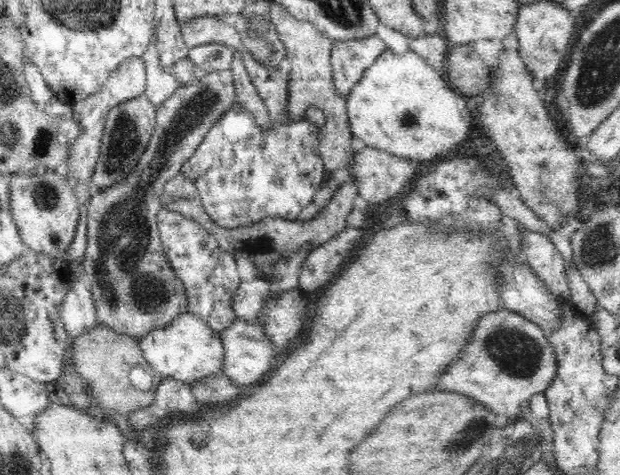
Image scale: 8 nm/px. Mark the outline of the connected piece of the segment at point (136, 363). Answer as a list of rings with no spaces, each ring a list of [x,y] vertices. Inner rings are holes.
[[[101,323],[92,331],[79,335],[69,342],[68,352],[70,355],[67,362],[75,364],[75,370],[90,383],[91,395],[95,401],[115,415],[127,417],[129,413],[149,408],[157,398],[155,389],[163,379],[163,376],[158,371],[155,372],[149,362],[145,360],[143,350],[139,348],[138,342],[137,338],[116,333]],[[135,367],[141,367],[143,371],[154,375],[155,379],[147,391],[136,389],[130,382],[131,377],[129,375],[131,375],[131,369],[135,369]]]

